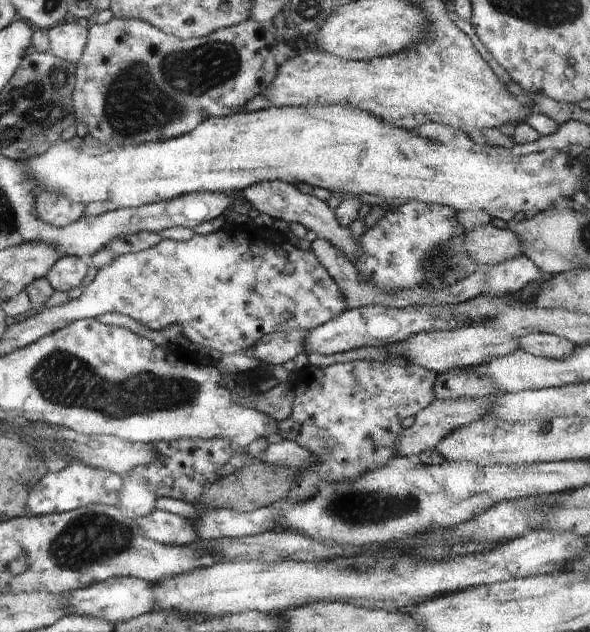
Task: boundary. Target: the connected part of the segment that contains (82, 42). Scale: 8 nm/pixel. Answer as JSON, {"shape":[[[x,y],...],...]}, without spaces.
{"shape":[[[68,18],[47,30],[51,54],[60,59],[77,64],[87,42],[88,29],[80,26],[78,21]]]}

